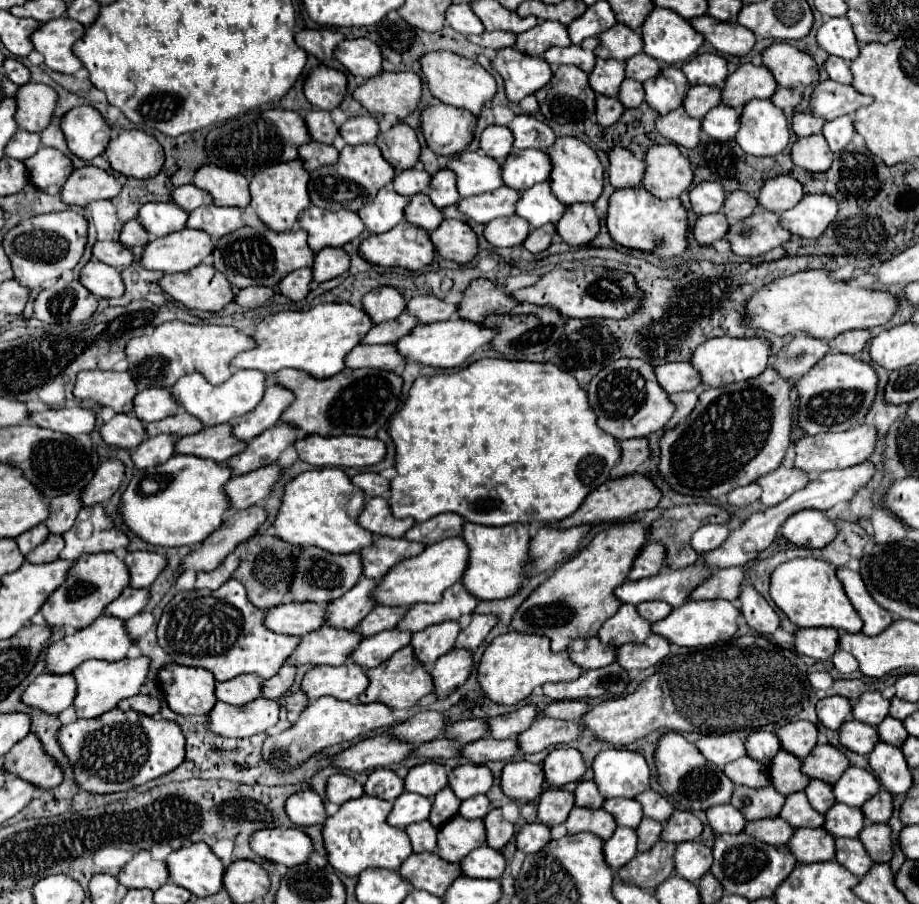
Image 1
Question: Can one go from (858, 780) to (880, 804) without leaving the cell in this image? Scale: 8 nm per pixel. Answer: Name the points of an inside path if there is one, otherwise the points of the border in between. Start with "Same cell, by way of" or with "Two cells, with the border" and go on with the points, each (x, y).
Two cells, with the border (861, 808), (869, 799), (871, 799), (871, 797), (877, 795), (877, 793), (879, 793), (879, 791), (882, 790), (882, 788)

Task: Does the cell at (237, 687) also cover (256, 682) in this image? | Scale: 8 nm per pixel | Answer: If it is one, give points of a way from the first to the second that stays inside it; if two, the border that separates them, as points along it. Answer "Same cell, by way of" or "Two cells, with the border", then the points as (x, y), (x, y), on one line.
Same cell, by way of (249, 693)

